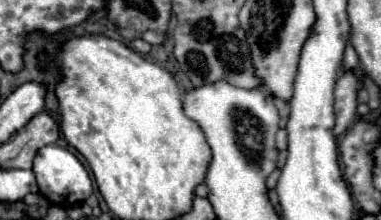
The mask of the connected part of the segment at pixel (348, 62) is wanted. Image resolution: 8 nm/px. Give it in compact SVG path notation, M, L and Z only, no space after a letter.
M348 43L348 47L346 47L346 51L344 51L342 67L344 67L344 71L354 71L354 69L358 67L358 55L354 53L354 49L352 49L350 43Z

